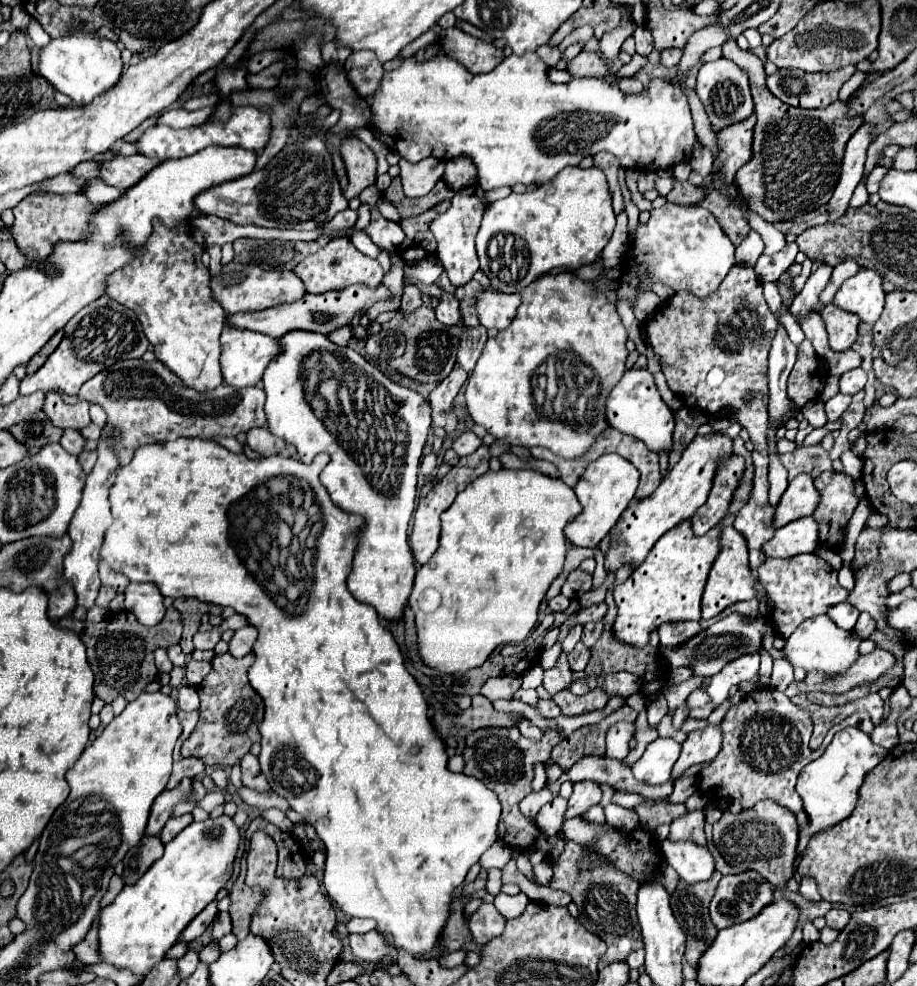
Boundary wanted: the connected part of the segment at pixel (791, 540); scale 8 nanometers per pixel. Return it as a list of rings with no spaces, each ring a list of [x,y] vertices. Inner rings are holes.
[[[801,517],[779,527],[771,541],[765,543],[769,557],[793,557],[797,553],[813,553],[819,545],[819,523],[813,517]]]

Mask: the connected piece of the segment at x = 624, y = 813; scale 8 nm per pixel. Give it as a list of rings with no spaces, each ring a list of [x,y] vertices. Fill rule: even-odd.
[[[607,805],[605,817],[607,817],[609,825],[613,825],[617,829],[625,829],[627,833],[633,833],[635,829],[641,827],[637,813],[633,809],[623,809],[619,805]]]

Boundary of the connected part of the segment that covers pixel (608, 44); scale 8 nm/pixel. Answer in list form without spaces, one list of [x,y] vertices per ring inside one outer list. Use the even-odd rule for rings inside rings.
[[[625,17],[623,19],[623,25],[613,29],[611,33],[605,33],[605,39],[601,39],[599,47],[601,47],[601,57],[609,63],[615,63],[617,61],[617,55],[619,55],[619,49],[621,49],[621,43],[633,35],[635,31],[635,25],[631,23],[631,17]]]

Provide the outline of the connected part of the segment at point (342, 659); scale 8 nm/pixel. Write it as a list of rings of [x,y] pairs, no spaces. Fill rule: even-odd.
[[[177,439],[177,441],[165,441],[165,443],[153,443],[153,445],[137,447],[131,463],[129,463],[129,465],[123,465],[123,467],[117,467],[117,477],[115,477],[115,483],[113,483],[113,487],[111,487],[111,491],[109,491],[113,523],[111,523],[111,527],[105,531],[103,545],[101,545],[101,557],[103,557],[103,561],[107,561],[107,565],[109,565],[111,569],[123,573],[123,575],[129,577],[129,581],[133,581],[133,583],[153,581],[153,583],[157,583],[157,587],[161,589],[161,593],[163,593],[165,597],[167,597],[167,595],[169,595],[169,597],[195,597],[195,599],[199,599],[199,601],[209,601],[209,603],[215,603],[215,605],[221,605],[221,607],[233,607],[237,613],[247,615],[249,623],[257,627],[259,637],[257,637],[255,647],[253,647],[257,659],[255,659],[255,663],[249,667],[249,683],[251,683],[253,689],[263,697],[263,703],[265,703],[265,717],[263,717],[263,721],[261,721],[261,725],[259,725],[259,731],[261,731],[261,737],[263,737],[263,739],[261,739],[259,761],[261,761],[261,769],[263,769],[267,781],[273,783],[273,791],[275,791],[277,795],[281,795],[281,797],[287,799],[287,803],[289,803],[291,809],[295,809],[307,823],[311,823],[311,825],[315,827],[319,839],[321,839],[323,845],[327,847],[327,861],[325,861],[325,879],[323,879],[323,885],[325,885],[325,889],[327,889],[329,899],[335,901],[335,903],[339,905],[339,909],[341,909],[347,917],[369,917],[369,919],[375,919],[375,921],[377,921],[375,931],[383,937],[383,941],[385,941],[385,945],[387,945],[389,949],[403,949],[403,951],[411,953],[413,957],[425,957],[425,955],[437,951],[437,947],[441,945],[441,931],[443,931],[443,925],[445,925],[445,921],[449,919],[449,913],[451,913],[453,891],[463,883],[465,875],[467,875],[469,869],[481,859],[481,855],[497,841],[497,823],[499,823],[499,815],[501,815],[501,803],[499,803],[497,793],[491,791],[481,779],[469,777],[469,775],[465,775],[465,773],[451,773],[451,771],[447,769],[449,755],[447,755],[445,743],[443,743],[443,739],[437,735],[431,719],[427,717],[427,703],[425,703],[425,699],[423,699],[421,687],[419,687],[419,683],[415,681],[415,677],[405,669],[405,663],[403,663],[403,655],[401,655],[401,651],[399,651],[399,645],[395,643],[391,631],[385,629],[385,627],[379,623],[379,617],[377,617],[377,611],[373,609],[373,605],[367,605],[367,603],[357,601],[357,599],[351,595],[351,591],[347,589],[347,577],[349,577],[349,573],[351,573],[351,569],[353,569],[353,553],[355,553],[355,547],[357,547],[355,535],[357,535],[357,531],[361,529],[363,521],[361,521],[361,517],[357,517],[357,515],[349,515],[349,513],[345,513],[345,511],[339,511],[339,509],[333,505],[327,489],[319,483],[319,473],[323,471],[323,467],[325,467],[327,463],[329,463],[329,455],[327,455],[327,453],[317,455],[311,465],[305,465],[305,463],[301,463],[301,461],[297,461],[297,459],[279,457],[279,455],[265,457],[265,461],[251,461],[251,459],[247,459],[245,455],[231,453],[231,451],[227,451],[225,447],[221,447],[219,443],[215,443],[215,441],[205,441],[205,439]],[[273,573],[281,573],[281,589],[273,589],[273,587],[269,585]]]

